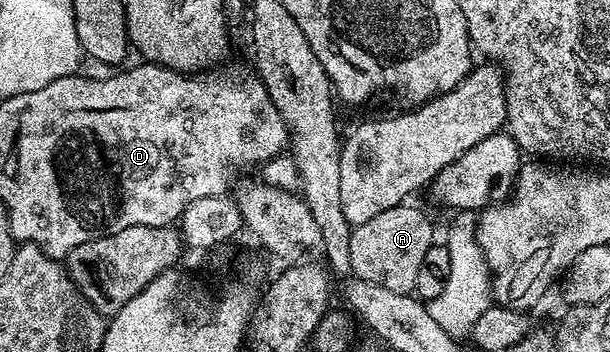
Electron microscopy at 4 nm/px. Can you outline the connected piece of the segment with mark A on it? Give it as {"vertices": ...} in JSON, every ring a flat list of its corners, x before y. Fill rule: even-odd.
{"vertices":[[403,202,395,208,384,210,384,214,376,214,363,224,353,225,350,234,350,252,348,265,357,279,372,282,376,286,384,286,384,290,392,290,396,294,410,294,418,287,418,275,422,272,422,263,428,250,435,247,434,228,430,220,418,208,413,208,413,203]]}

